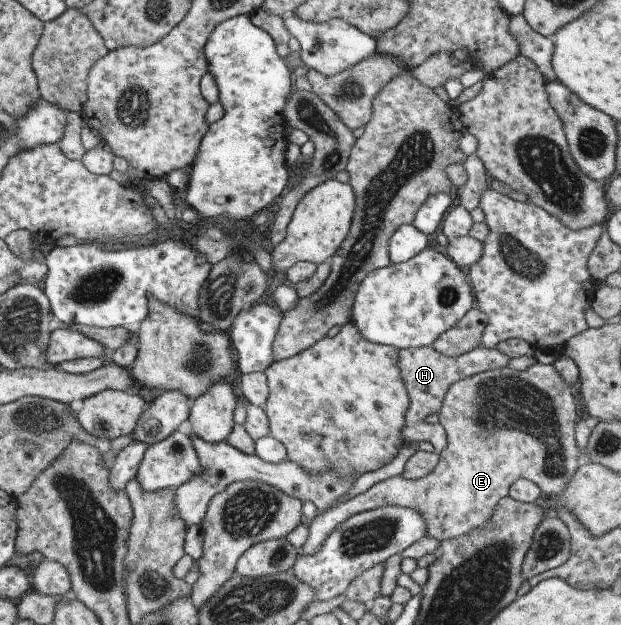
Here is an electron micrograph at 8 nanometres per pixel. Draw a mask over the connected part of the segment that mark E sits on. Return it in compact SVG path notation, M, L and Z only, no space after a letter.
M538 362L522 371L503 367L454 382L446 390L437 413L438 423L445 431L446 445L438 454L435 468L420 479L396 475L377 482L350 500L317 514L308 526L308 537L298 549L298 554L314 554L323 539L340 522L354 514L379 507L397 505L417 511L424 520L424 536L444 541L468 533L471 529L486 527L494 506L500 498L508 496L509 485L517 478L531 480L541 493L551 497L559 494L582 461L574 439L575 403L570 389L555 367Z

